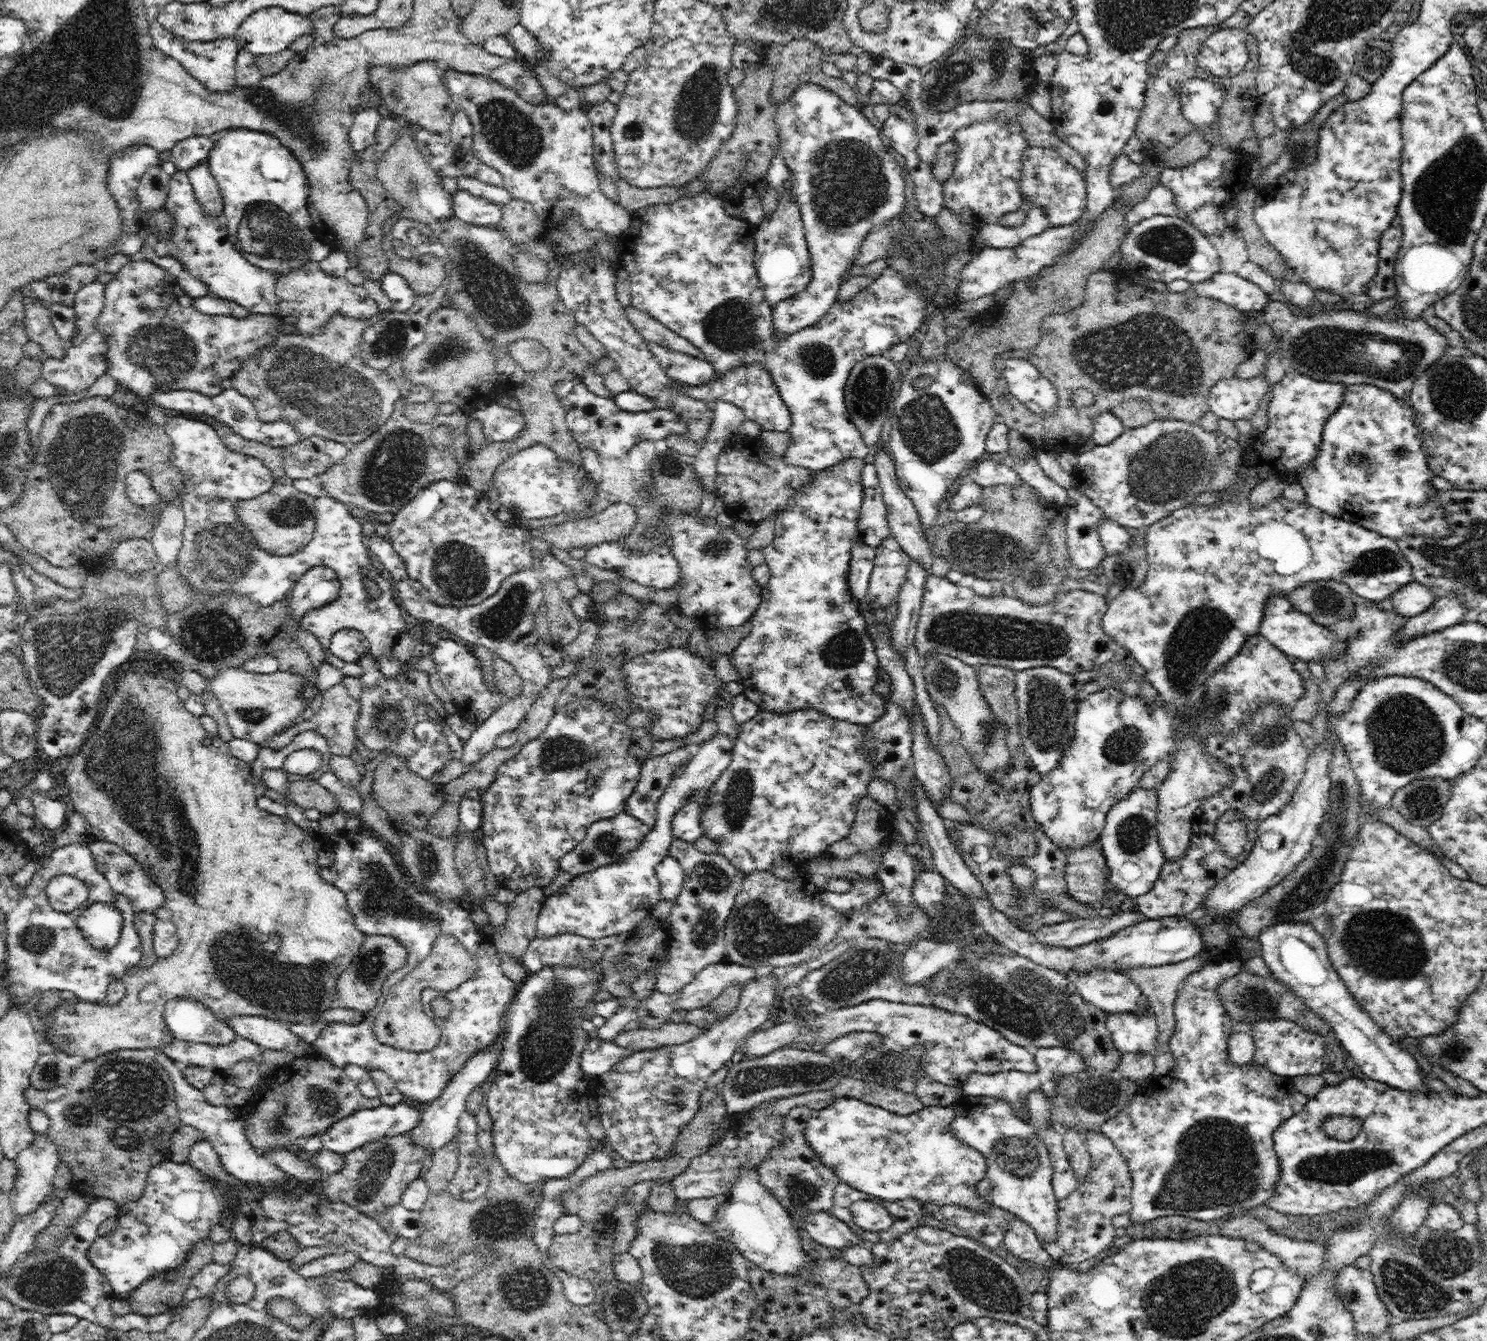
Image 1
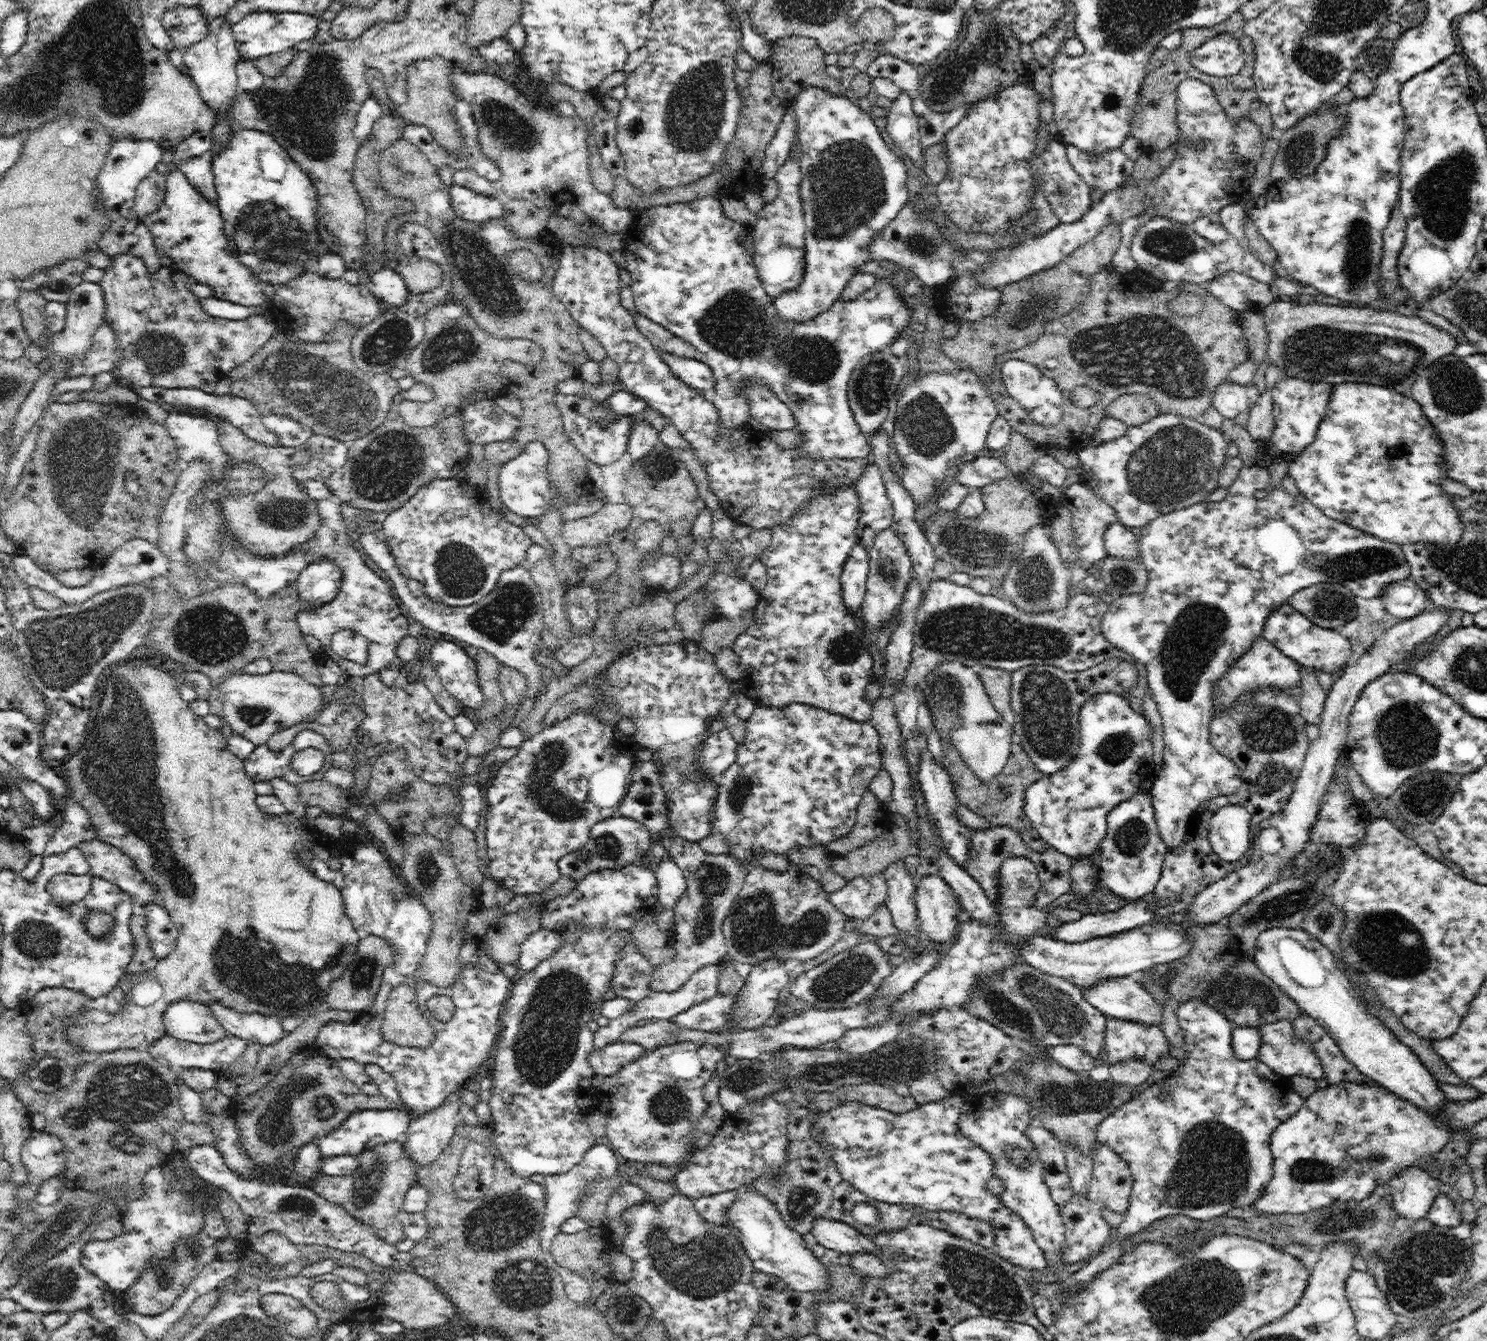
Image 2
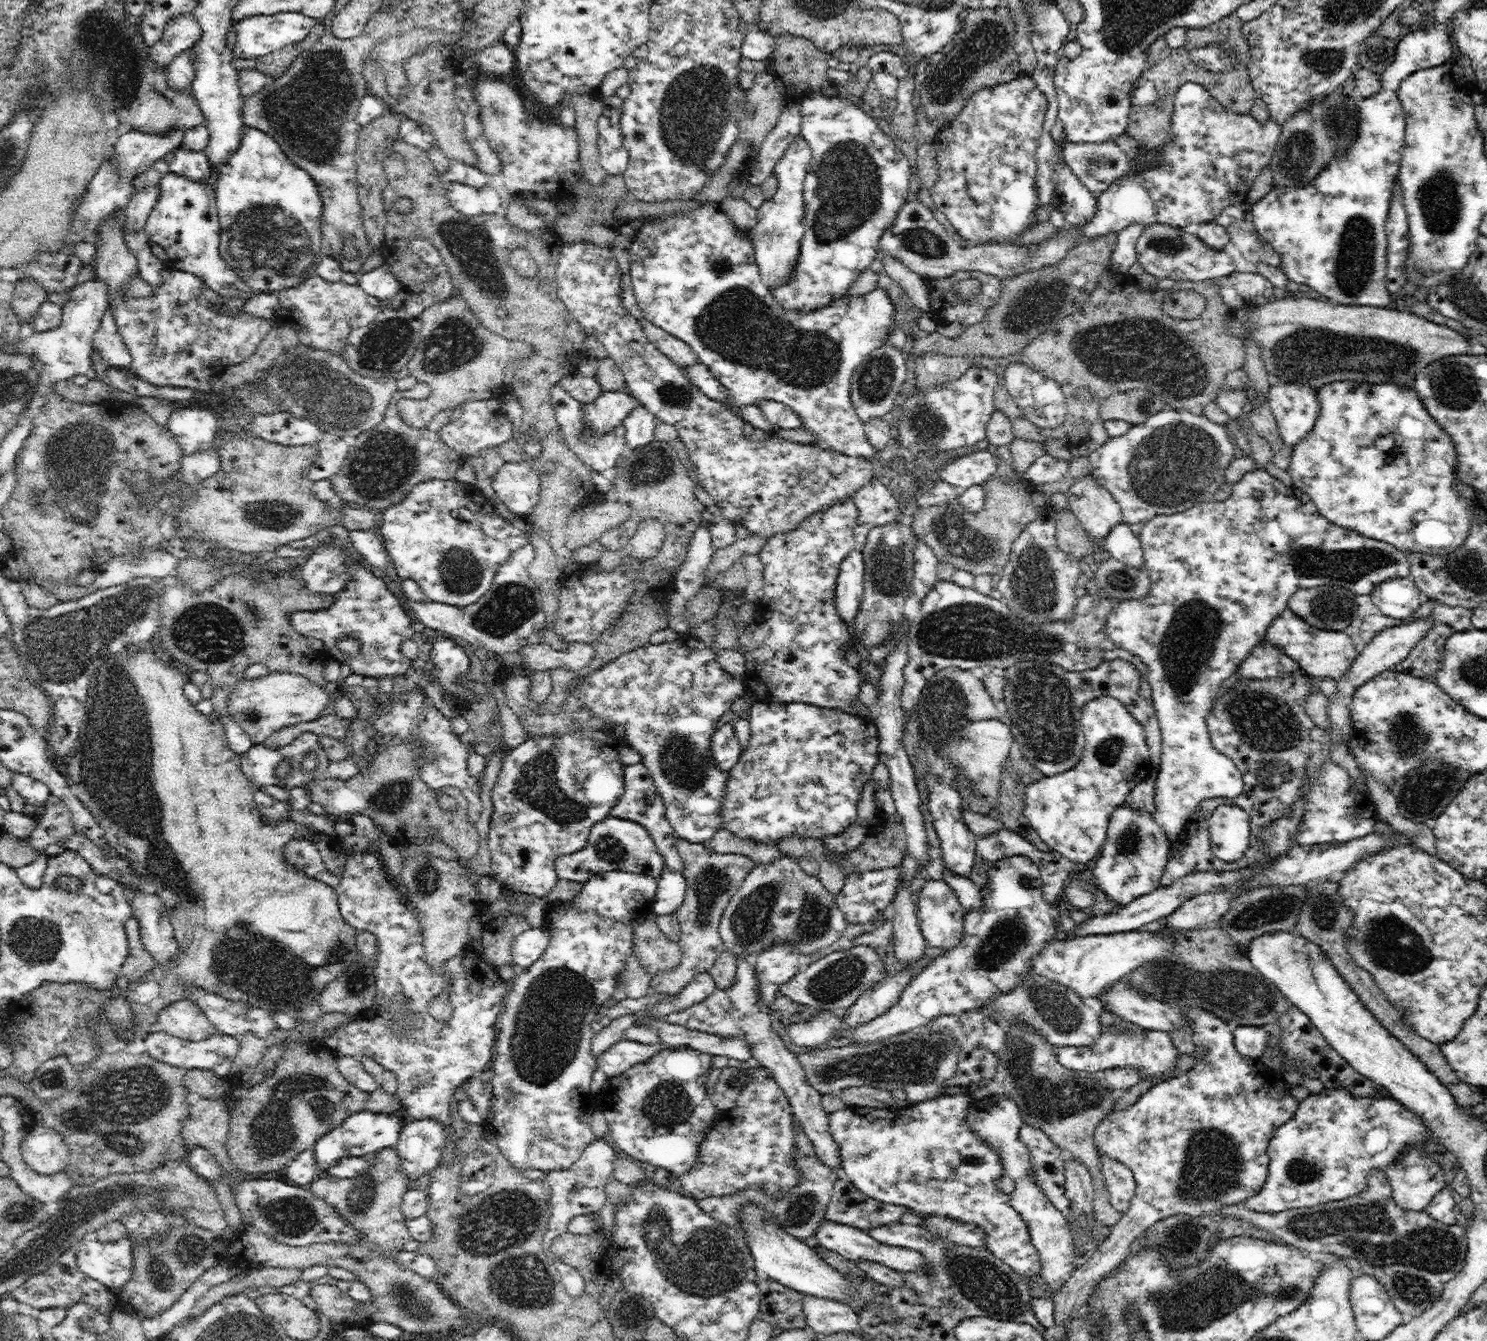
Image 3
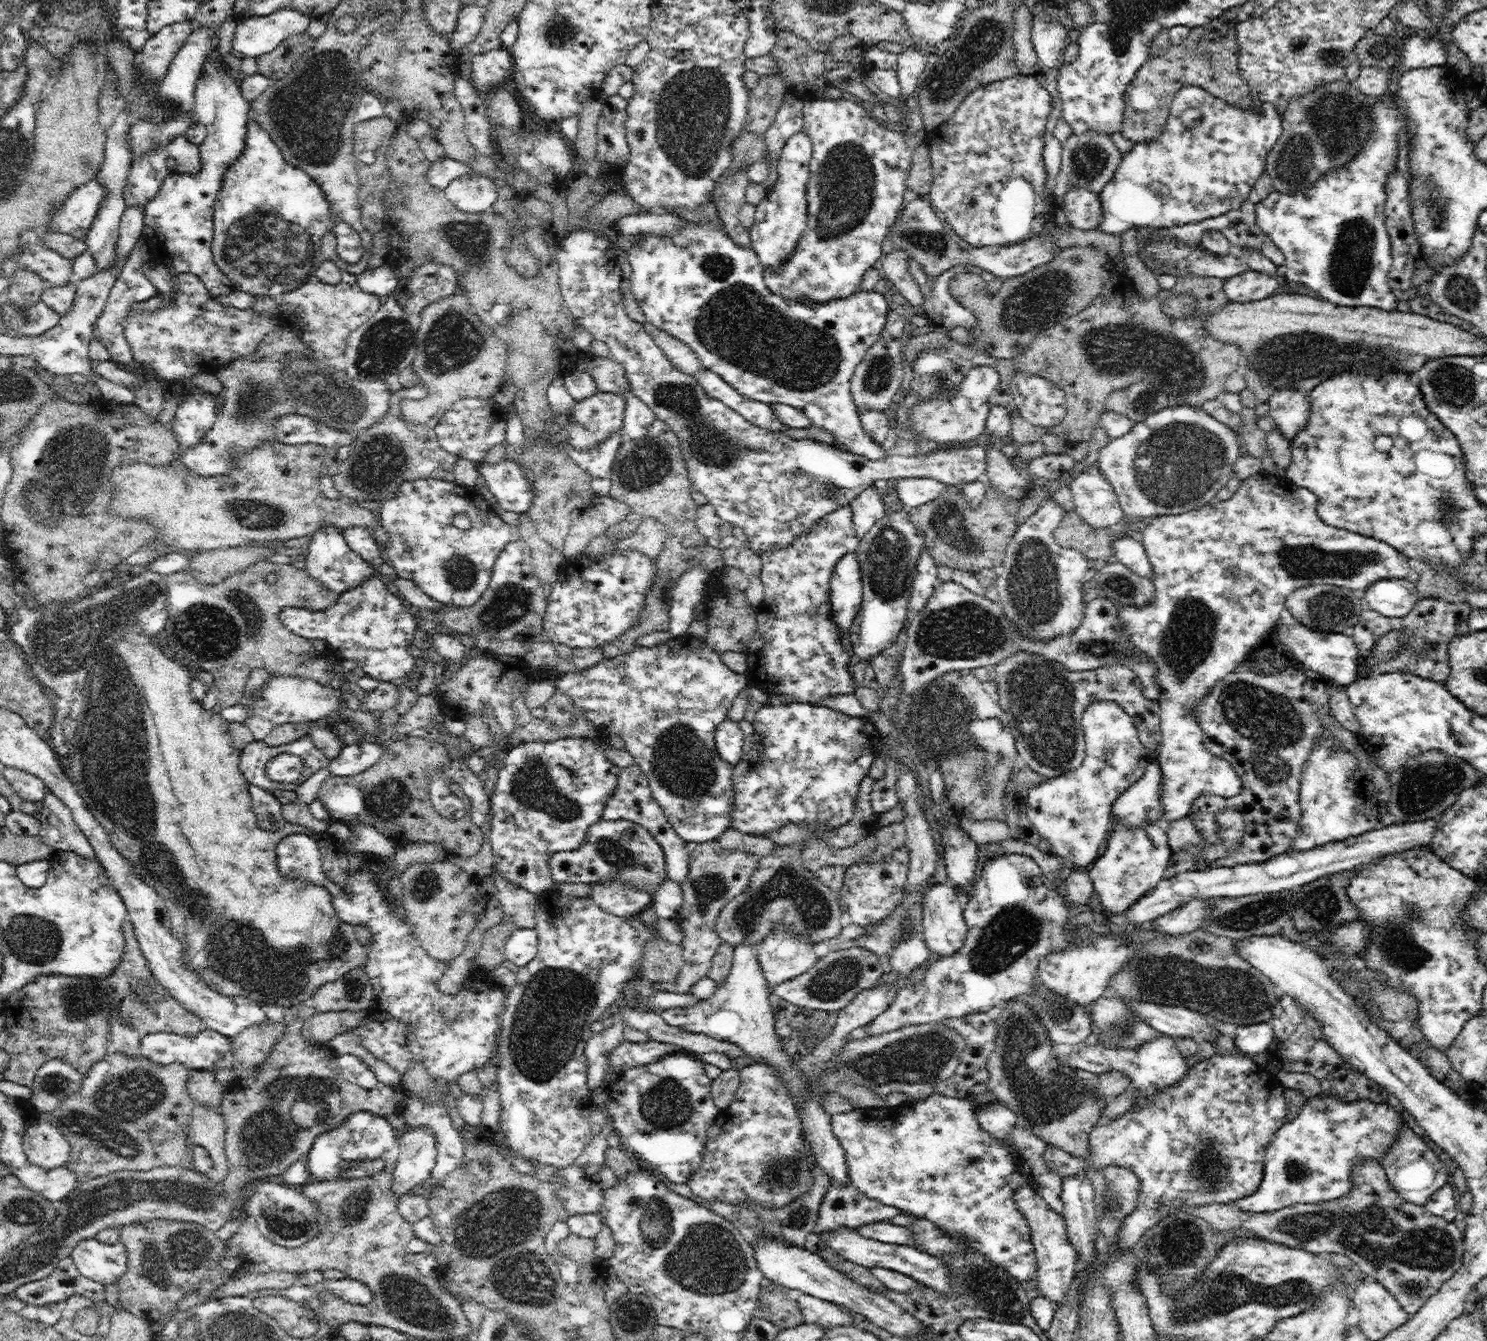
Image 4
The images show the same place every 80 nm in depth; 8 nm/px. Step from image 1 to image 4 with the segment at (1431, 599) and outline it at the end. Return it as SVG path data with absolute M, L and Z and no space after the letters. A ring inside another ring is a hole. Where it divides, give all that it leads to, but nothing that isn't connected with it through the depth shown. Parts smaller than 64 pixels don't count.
M1400 578L1374 582L1364 591L1372 610L1388 618L1408 615L1420 600L1415 584Z

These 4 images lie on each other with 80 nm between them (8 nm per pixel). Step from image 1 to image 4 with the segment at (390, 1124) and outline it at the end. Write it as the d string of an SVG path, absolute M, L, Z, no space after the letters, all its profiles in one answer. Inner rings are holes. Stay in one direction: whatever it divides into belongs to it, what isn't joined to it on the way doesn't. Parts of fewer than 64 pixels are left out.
M367 1111L353 1113L346 1118L340 1128L321 1133L307 1154L306 1167L310 1171L310 1182L326 1182L326 1180L340 1180L343 1172L355 1165L357 1160L372 1160L380 1158L393 1144L397 1144L398 1136L386 1117L380 1117Z

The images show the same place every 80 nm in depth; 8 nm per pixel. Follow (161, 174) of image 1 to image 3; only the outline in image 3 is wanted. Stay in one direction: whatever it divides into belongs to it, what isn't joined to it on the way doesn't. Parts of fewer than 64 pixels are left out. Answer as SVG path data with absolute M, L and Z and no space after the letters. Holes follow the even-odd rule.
M159 184L148 185L144 187L140 192L137 192L128 202L128 206L124 208L126 213L125 230L136 234L138 230L145 228L146 220L149 218L154 204L158 202L158 196L160 196Z

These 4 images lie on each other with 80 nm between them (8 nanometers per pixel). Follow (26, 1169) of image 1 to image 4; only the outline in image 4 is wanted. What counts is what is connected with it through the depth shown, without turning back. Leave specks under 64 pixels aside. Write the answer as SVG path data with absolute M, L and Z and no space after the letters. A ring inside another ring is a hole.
M47 1114L38 1115L36 1122L26 1130L22 1146L27 1159L46 1170L65 1166L71 1149L65 1136L50 1123Z

